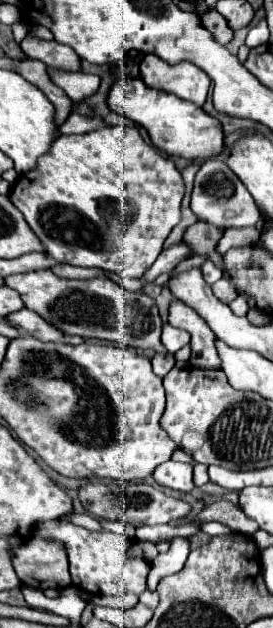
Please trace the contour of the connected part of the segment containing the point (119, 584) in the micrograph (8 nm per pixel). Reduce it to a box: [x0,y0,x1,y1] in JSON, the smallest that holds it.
[35,521,151,595]

